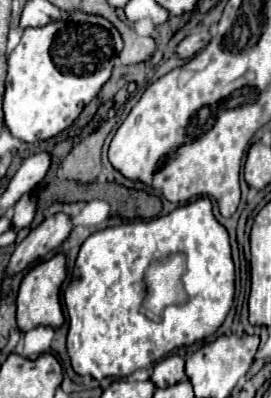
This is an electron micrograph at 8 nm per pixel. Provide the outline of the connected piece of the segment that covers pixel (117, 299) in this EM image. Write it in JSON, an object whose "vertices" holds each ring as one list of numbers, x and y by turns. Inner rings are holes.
{"vertices":[[196,198,184,206,178,206,166,216,158,216,152,220,130,222,120,226,110,226,104,230,94,232,82,244,72,280,64,292,64,304,68,310,68,356,76,374,86,376,90,374,96,380,106,376,126,378,138,368,146,368,162,360,162,356,188,346,196,340,202,340,218,330,224,322,234,298,234,262,230,254,230,240,226,228,214,218,212,204,208,198],[172,252,186,254,186,274,184,274,184,288,190,296,188,304,184,306,168,306,162,322,152,322,144,314,140,314,140,304,144,298,144,270,156,258,168,256]]}

